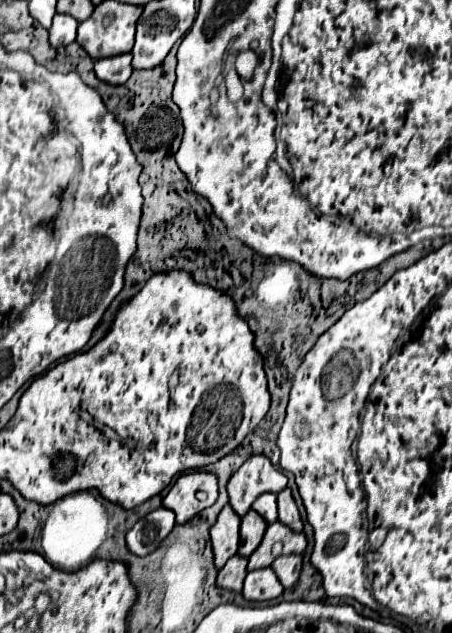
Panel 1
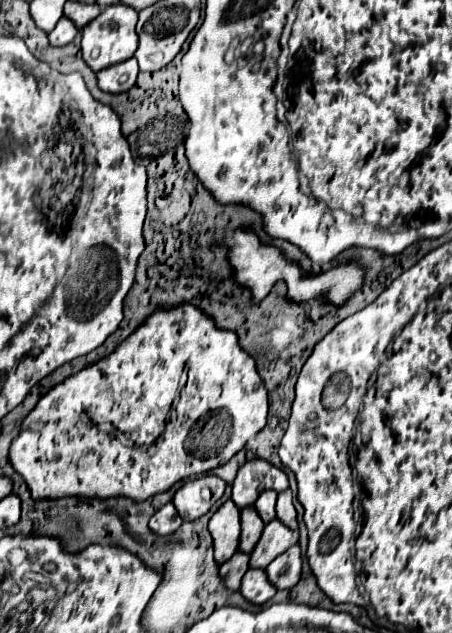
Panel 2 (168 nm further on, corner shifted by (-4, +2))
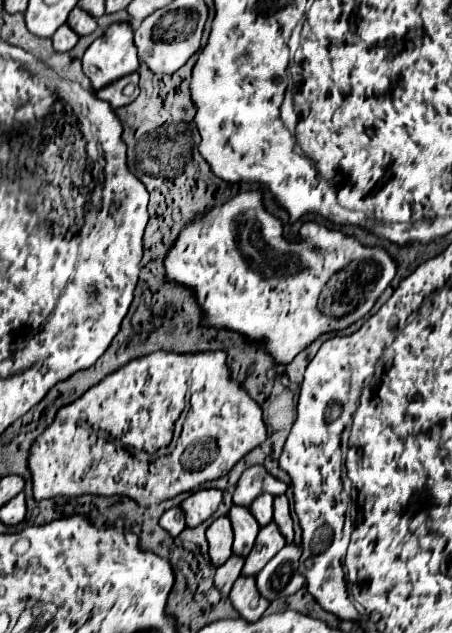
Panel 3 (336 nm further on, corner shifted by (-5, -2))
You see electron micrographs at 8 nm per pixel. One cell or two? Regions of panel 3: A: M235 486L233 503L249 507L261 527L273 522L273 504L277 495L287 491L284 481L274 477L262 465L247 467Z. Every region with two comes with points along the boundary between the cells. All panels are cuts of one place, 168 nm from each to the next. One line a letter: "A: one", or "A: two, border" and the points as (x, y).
A: two, border (275, 497), (269, 492), (263, 492), (249, 505), (249, 508)

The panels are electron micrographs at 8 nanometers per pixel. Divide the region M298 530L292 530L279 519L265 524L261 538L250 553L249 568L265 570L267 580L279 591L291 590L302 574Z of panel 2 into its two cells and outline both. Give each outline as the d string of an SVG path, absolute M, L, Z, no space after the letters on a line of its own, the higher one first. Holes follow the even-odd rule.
M273 519L265 524L261 538L250 553L249 568L265 570L275 557L296 545L298 541L298 530L289 529L279 519Z
M293 545L275 557L268 567L265 567L267 580L279 591L291 590L300 581L302 574L301 549L299 545Z

